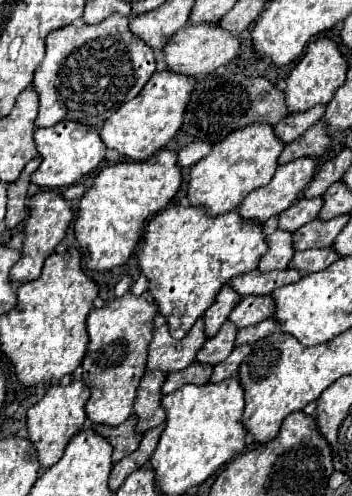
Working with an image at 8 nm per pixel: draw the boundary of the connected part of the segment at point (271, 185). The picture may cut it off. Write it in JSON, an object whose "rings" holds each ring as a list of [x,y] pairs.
{"rings":[[[300,158],[290,164],[278,166],[274,178],[258,190],[252,190],[240,204],[238,216],[244,220],[254,220],[266,224],[268,218],[284,212],[298,200],[298,194],[308,186],[314,176],[318,160]]]}

